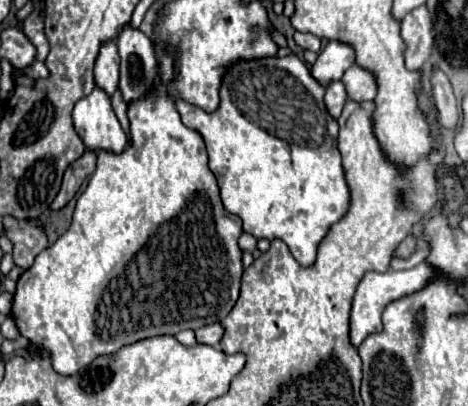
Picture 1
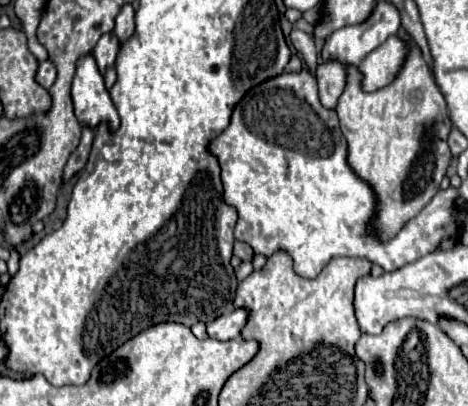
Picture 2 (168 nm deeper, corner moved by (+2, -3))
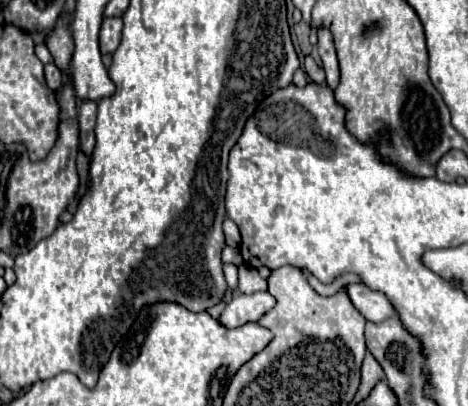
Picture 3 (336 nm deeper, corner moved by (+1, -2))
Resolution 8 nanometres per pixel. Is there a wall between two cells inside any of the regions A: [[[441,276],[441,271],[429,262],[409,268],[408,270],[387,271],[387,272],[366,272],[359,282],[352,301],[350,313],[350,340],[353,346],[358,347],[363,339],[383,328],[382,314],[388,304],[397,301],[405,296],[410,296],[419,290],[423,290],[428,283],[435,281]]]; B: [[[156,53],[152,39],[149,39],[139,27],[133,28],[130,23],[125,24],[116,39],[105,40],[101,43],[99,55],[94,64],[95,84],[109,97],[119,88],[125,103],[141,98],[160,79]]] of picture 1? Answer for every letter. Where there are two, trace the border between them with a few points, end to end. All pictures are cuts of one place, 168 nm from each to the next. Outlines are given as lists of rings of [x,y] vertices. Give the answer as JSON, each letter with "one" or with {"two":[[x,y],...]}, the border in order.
{"A":"one","B":{"two":[[116,39],[115,43],[119,57],[118,87]]}}

